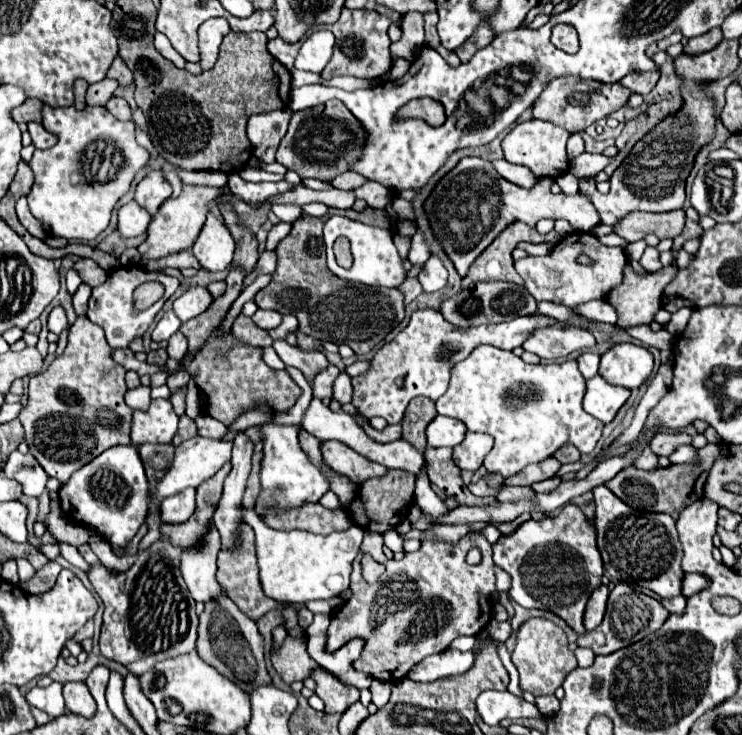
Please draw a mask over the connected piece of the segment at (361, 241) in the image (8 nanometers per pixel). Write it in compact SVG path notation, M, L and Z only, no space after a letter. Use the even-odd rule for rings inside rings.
M333 215L324 224L323 239L326 244L326 252L328 252L328 268L338 278L350 280L350 282L360 282L366 286L386 286L386 288L396 288L404 282L406 270L402 268L402 258L398 256L398 250L392 242L392 234L388 230L378 228L378 226L364 225L361 222L347 222L346 217ZM338 236L346 236L350 240L350 252L354 258L354 264L350 270L340 268L334 260L332 244Z

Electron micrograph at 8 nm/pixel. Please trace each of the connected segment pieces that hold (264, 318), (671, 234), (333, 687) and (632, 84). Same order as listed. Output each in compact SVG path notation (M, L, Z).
M258 308L256 314L252 316L252 322L264 330L270 330L270 328L276 328L280 322L282 322L282 316L274 310L262 310Z
M684 210L650 214L650 212L630 212L614 226L614 233L628 240L636 242L642 240L646 234L656 234L658 238L676 238L682 234L686 224Z
M314 674L312 678L316 682L316 694L326 704L326 708L324 708L326 714L344 712L352 702L356 702L360 698L358 688L342 684L340 680L336 680L328 674Z
M630 72L620 80L622 86L642 96L646 96L656 86L656 82L658 82L658 72Z

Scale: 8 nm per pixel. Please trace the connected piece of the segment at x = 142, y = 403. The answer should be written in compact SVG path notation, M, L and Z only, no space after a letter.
M138 386L126 392L126 404L134 410L146 410L150 406L150 386Z

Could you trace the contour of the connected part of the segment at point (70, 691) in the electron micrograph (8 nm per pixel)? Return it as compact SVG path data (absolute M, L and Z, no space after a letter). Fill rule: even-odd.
M66 682L64 700L66 700L66 708L74 714L90 718L96 712L96 700L90 696L86 682Z

